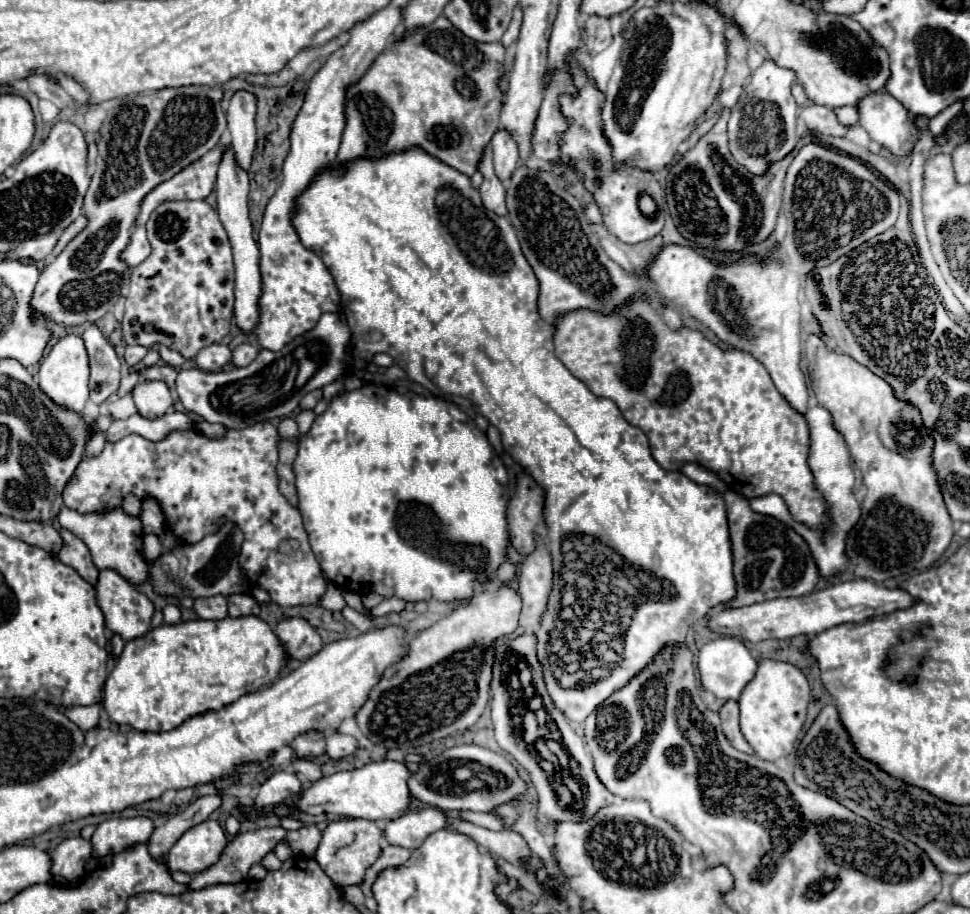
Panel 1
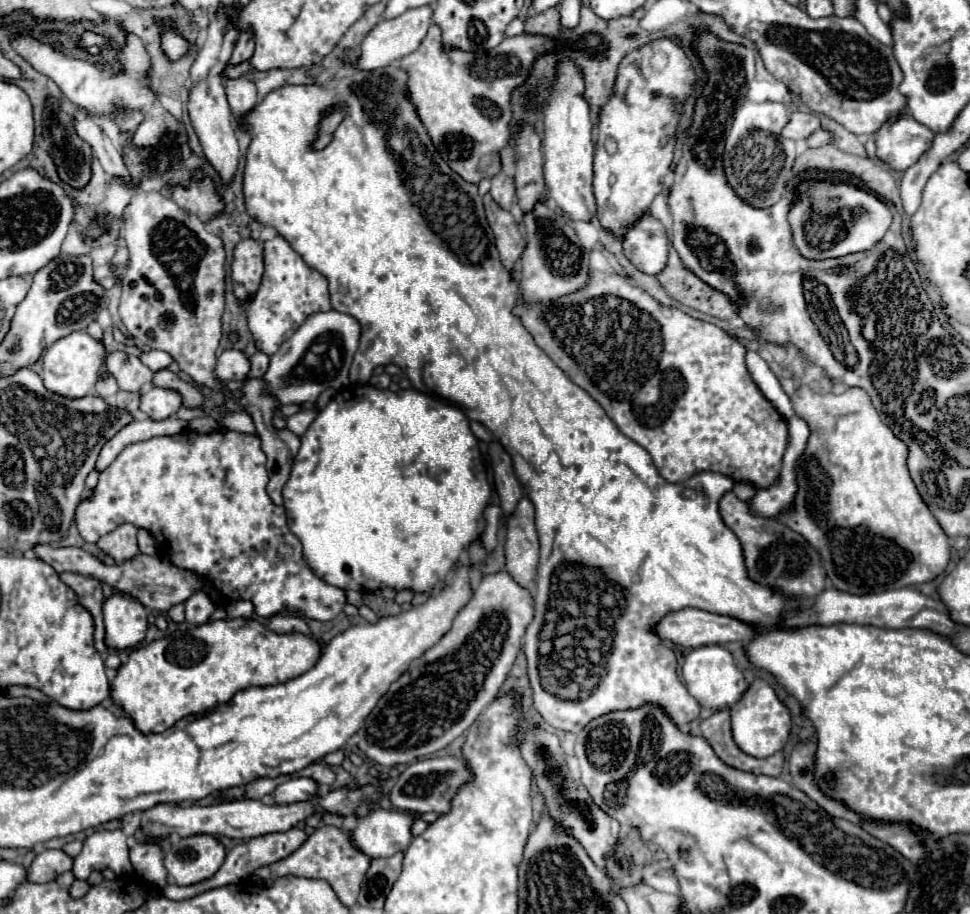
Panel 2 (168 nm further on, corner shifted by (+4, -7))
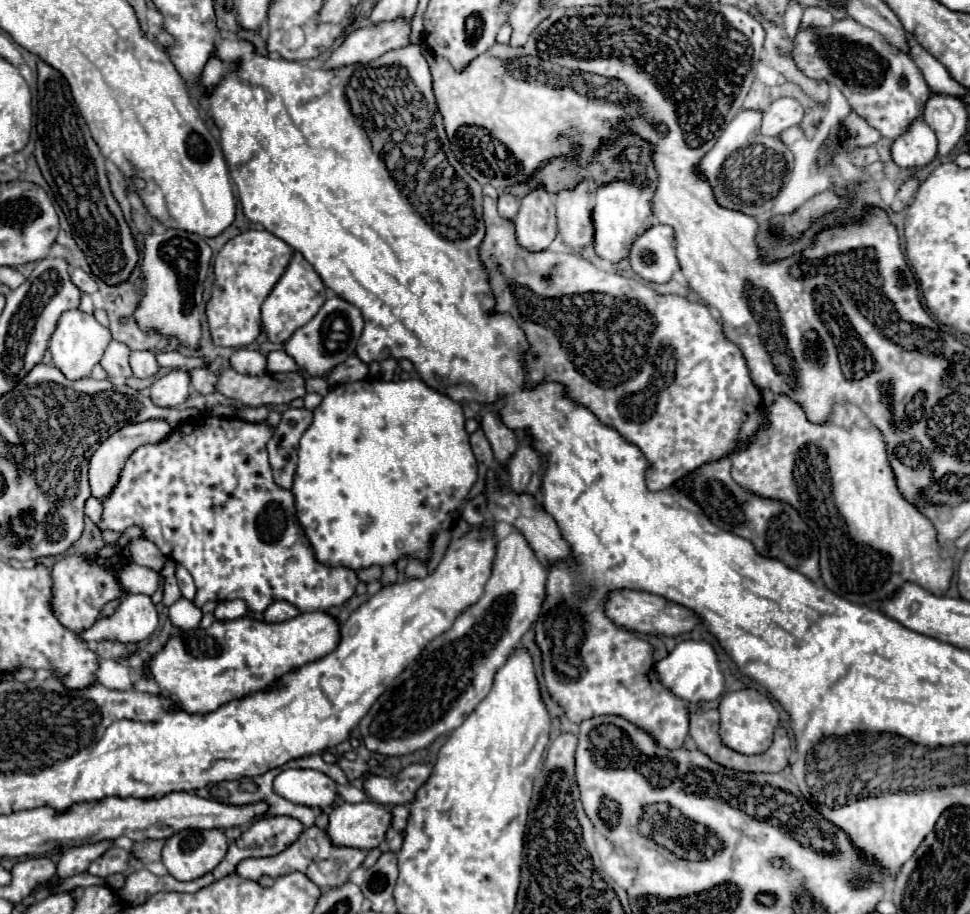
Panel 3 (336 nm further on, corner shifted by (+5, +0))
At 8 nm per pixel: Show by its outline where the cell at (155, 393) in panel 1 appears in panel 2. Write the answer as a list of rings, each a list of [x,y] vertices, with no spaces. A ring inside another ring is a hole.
[[[151,387],[141,395],[141,411],[145,411],[151,419],[167,419],[169,415],[175,415],[181,405],[181,395],[171,389]]]

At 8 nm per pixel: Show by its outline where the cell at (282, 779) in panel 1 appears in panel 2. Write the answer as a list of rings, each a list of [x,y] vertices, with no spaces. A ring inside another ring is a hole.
[[[293,777],[285,783],[281,783],[273,797],[277,799],[277,803],[299,803],[303,799],[315,799],[319,793],[319,787],[313,779],[307,779],[307,777]]]

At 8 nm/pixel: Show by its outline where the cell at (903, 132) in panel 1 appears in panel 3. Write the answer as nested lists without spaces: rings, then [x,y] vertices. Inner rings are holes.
[[[916,120],[890,146],[892,160],[900,168],[926,166],[928,162],[932,162],[936,152],[938,152],[936,150],[936,134],[928,128],[928,124],[924,120]]]

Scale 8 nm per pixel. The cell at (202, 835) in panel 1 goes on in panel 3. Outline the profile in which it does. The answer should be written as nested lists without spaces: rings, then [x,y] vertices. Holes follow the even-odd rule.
[[[182,830],[166,840],[162,862],[176,880],[188,882],[214,870],[226,850],[228,842],[222,830]]]

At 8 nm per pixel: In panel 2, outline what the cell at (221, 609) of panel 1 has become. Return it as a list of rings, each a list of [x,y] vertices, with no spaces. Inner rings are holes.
[[[195,591],[195,595],[191,595],[191,599],[185,601],[185,617],[193,625],[207,623],[213,609],[215,609],[215,605],[205,591]]]

